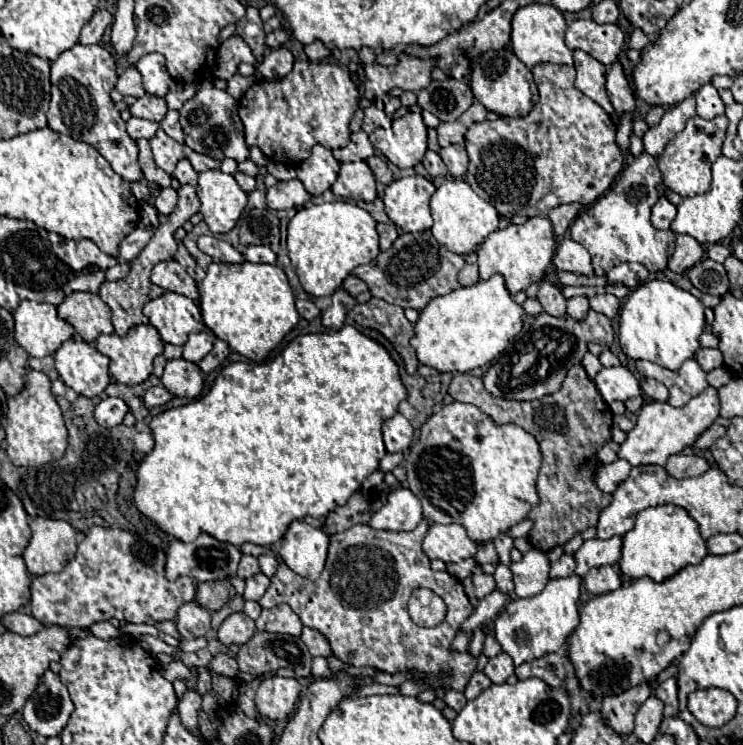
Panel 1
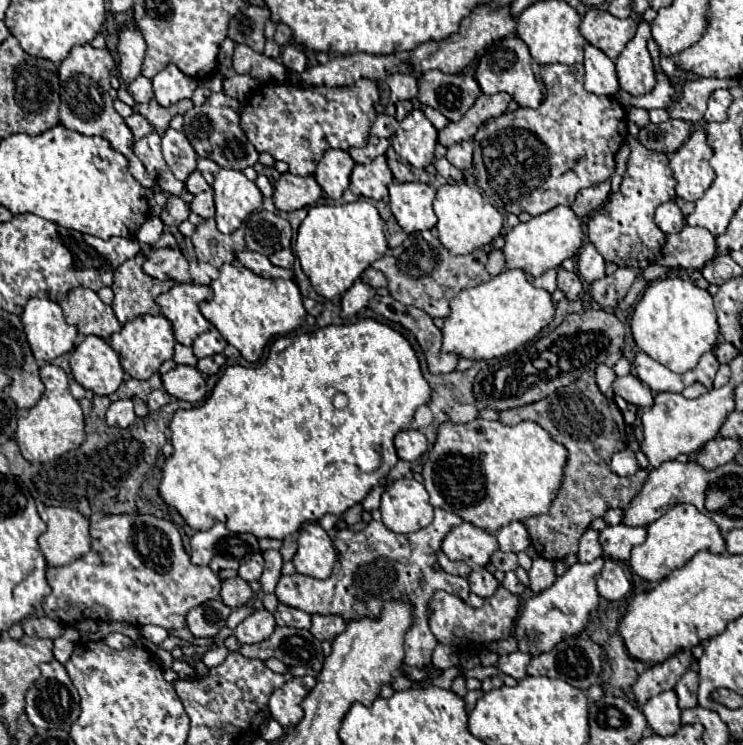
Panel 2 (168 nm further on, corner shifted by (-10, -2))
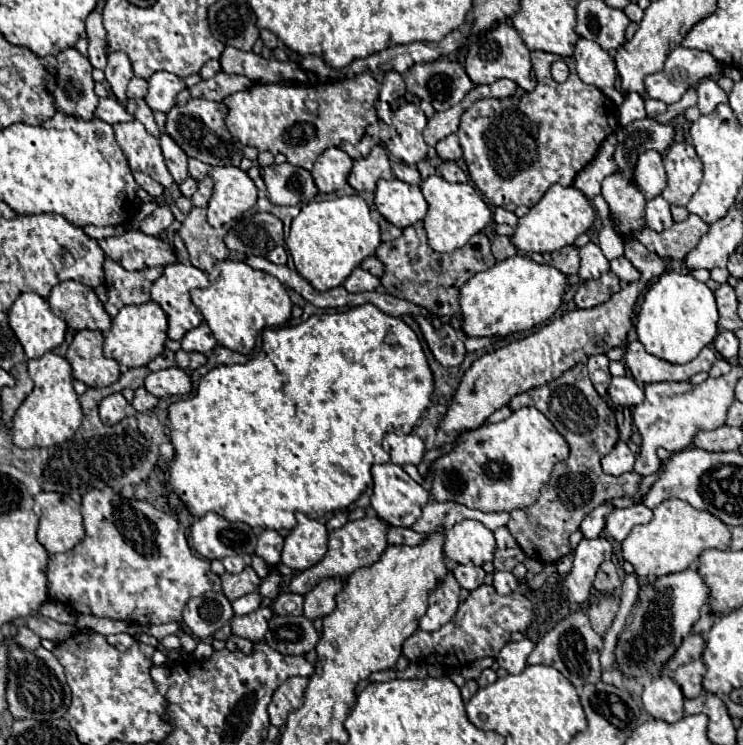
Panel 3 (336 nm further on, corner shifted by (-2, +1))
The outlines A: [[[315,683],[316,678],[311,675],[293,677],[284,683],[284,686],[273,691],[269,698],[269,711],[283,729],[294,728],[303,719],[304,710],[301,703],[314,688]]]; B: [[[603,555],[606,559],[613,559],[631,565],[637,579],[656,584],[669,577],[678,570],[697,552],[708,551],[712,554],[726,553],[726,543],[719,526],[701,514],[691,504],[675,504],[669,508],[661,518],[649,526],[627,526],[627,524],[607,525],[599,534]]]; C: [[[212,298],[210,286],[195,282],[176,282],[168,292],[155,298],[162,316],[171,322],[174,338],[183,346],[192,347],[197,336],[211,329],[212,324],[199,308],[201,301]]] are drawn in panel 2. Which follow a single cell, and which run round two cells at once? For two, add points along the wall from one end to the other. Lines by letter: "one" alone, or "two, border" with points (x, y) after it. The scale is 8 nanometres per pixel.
A: one
B: two, border (646, 526), (647, 533), (645, 539), (630, 551), (626, 563)
C: one

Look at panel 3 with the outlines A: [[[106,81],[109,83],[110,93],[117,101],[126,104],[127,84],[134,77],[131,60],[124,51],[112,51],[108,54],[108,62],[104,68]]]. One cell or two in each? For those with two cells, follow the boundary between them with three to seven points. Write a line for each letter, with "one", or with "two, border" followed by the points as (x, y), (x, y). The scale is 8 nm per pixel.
A: one

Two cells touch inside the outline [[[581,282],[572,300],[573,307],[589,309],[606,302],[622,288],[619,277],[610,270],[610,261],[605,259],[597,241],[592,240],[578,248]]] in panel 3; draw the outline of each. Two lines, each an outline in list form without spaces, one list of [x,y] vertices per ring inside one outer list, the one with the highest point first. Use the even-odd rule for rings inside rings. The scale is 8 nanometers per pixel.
[[[592,240],[584,247],[578,248],[580,269],[578,277],[582,280],[598,279],[598,277],[610,270],[610,261],[605,259],[597,241]]]
[[[611,270],[603,272],[598,279],[582,280],[579,289],[572,300],[573,307],[589,309],[606,302],[619,293],[622,288],[621,280]]]

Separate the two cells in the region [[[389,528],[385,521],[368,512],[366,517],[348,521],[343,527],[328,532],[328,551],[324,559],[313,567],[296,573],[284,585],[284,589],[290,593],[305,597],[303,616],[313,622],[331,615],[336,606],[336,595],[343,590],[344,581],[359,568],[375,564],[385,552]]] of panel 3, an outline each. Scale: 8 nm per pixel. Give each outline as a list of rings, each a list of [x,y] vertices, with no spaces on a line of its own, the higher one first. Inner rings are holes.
[[[368,512],[366,517],[348,521],[343,527],[328,532],[328,551],[324,559],[313,565],[313,567],[296,573],[290,580],[286,581],[284,589],[305,597],[307,593],[311,592],[316,585],[325,579],[339,578],[346,581],[359,568],[372,566],[387,549],[389,528],[390,526],[385,521]]]
[[[339,578],[325,579],[320,582],[305,595],[303,616],[313,622],[331,615],[336,606],[336,595],[343,590],[343,587],[344,581]]]

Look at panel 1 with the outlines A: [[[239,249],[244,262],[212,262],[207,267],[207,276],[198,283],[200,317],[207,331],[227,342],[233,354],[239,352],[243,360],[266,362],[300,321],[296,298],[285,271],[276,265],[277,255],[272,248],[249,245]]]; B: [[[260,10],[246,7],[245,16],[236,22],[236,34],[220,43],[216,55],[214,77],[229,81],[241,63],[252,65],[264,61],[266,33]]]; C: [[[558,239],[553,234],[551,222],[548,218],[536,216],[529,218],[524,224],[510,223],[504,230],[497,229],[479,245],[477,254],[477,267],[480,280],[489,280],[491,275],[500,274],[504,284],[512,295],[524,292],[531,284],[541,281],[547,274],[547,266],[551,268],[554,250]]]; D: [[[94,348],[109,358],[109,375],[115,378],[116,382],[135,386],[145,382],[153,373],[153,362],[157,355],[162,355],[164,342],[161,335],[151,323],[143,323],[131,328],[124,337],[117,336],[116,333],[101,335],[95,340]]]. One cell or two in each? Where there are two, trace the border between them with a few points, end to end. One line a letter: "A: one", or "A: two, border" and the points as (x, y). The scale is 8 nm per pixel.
A: two, border (245, 261), (264, 262), (275, 265)
B: two, border (236, 32), (251, 50), (256, 64)
C: one
D: one

